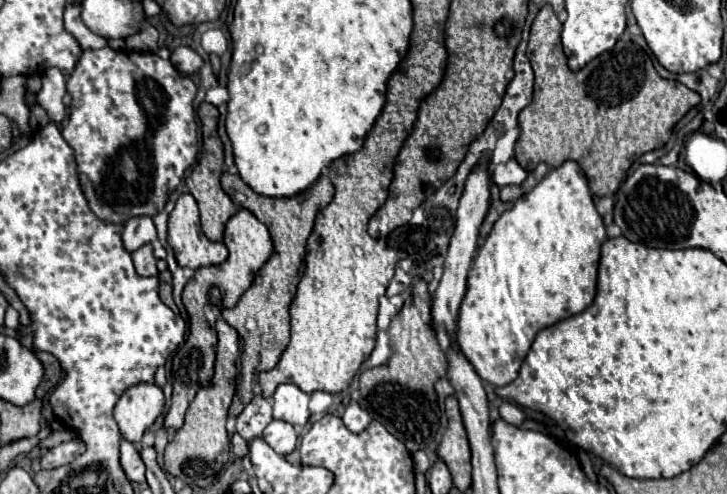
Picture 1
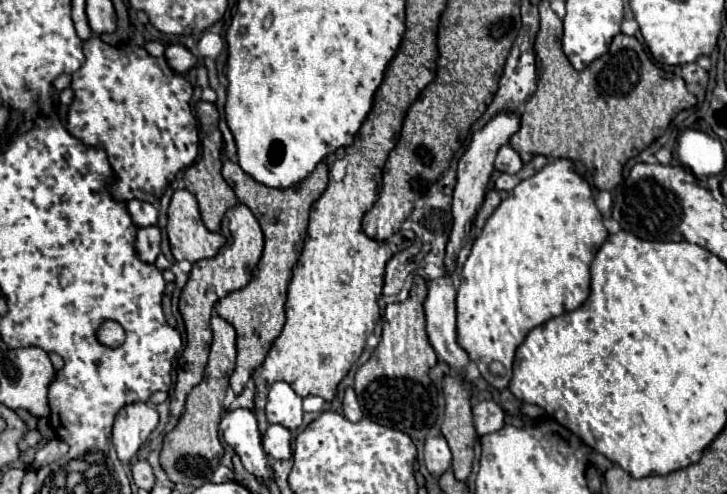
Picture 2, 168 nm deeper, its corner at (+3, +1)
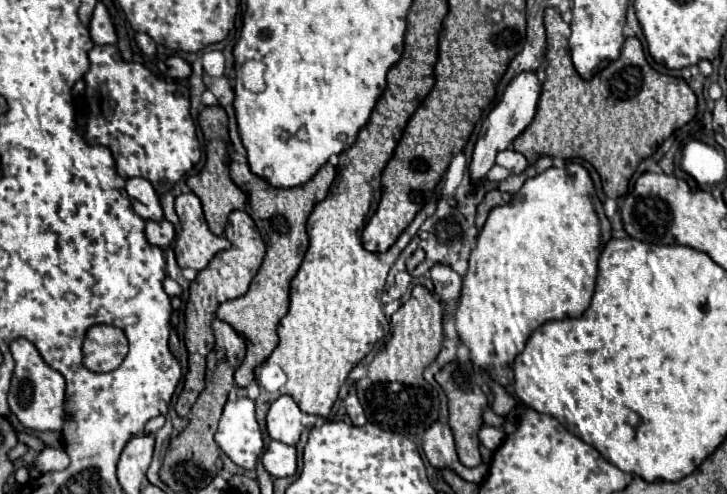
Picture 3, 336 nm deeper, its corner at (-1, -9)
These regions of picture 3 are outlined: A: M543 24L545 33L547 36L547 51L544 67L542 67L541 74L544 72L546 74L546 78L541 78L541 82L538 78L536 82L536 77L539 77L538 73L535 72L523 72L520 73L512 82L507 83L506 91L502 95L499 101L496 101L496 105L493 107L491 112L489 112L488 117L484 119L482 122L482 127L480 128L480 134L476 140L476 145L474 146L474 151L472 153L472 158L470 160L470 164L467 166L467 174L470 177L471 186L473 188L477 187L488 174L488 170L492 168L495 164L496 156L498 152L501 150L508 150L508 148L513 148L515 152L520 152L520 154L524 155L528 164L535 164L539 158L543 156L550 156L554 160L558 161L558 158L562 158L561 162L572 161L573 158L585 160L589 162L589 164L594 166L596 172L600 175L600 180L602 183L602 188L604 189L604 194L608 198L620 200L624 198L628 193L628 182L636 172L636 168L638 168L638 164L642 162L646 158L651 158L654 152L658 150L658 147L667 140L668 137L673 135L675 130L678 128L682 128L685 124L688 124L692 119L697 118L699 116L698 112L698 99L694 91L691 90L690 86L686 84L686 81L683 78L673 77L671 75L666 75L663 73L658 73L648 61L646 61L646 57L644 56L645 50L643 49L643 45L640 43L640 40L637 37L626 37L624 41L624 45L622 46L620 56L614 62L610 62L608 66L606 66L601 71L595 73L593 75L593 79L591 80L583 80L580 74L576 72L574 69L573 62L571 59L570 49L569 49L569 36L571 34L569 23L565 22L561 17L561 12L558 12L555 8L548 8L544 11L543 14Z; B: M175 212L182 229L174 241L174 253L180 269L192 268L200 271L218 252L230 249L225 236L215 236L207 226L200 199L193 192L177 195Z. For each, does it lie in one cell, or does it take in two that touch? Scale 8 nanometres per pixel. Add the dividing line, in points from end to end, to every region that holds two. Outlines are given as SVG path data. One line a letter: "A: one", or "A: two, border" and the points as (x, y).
A: two, border (540, 82), (534, 115), (526, 127), (513, 140), (512, 147)
B: one

